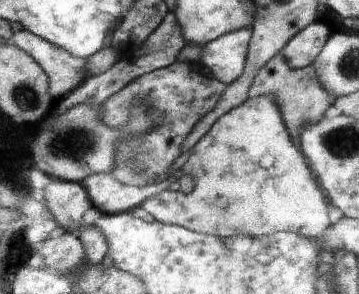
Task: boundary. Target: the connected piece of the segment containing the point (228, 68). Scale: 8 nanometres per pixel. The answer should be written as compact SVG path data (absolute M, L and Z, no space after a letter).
M242 26L222 38L206 43L201 49L200 62L222 83L228 85L242 74L251 40L251 30Z

